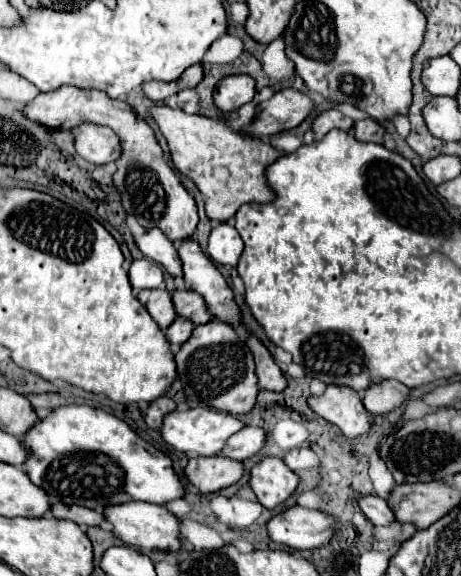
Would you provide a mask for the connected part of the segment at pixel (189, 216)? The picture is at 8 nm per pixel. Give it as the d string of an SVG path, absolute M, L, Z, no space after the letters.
M65 85L51 93L39 93L33 101L25 105L23 115L49 129L69 131L85 121L111 127L121 137L121 147L123 147L123 153L115 163L117 171L113 175L113 183L121 193L125 211L135 215L145 229L155 229L155 227L161 229L163 235L173 243L181 243L193 235L199 223L193 195L185 191L177 173L163 157L163 149L159 147L153 129L145 123L145 119L139 113L133 113L133 109L125 101L111 99L107 97L107 93L101 91L81 91L77 87Z

